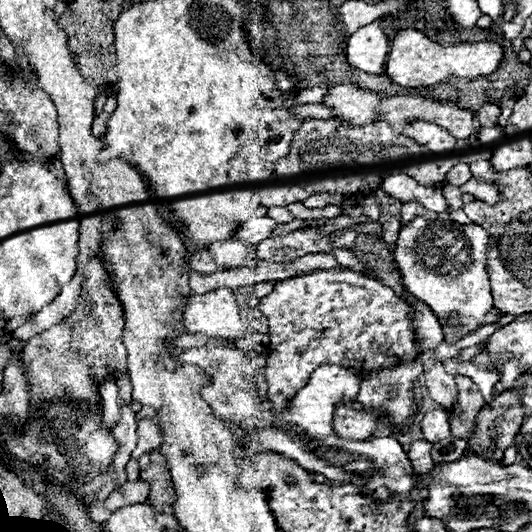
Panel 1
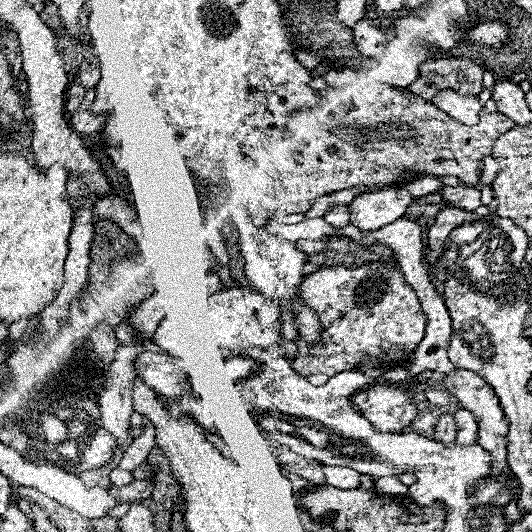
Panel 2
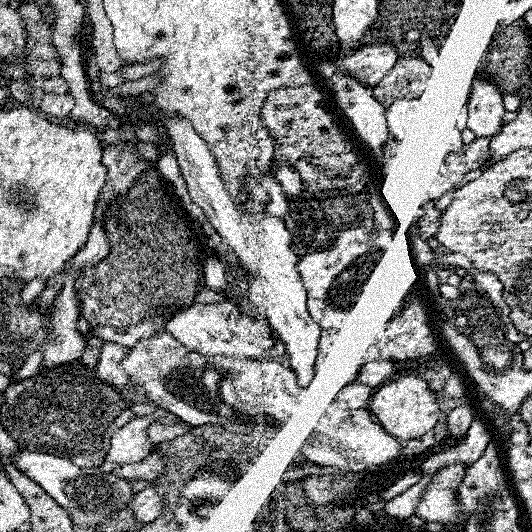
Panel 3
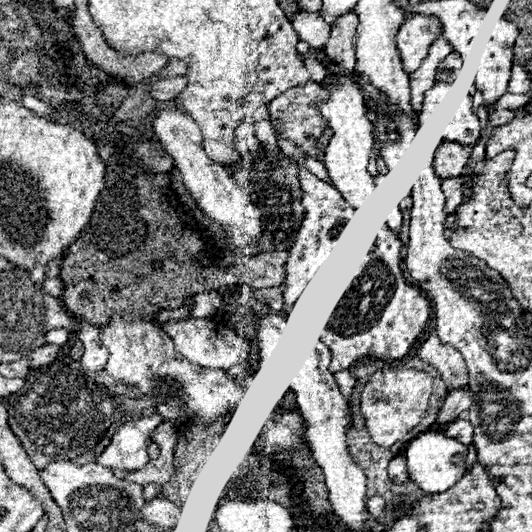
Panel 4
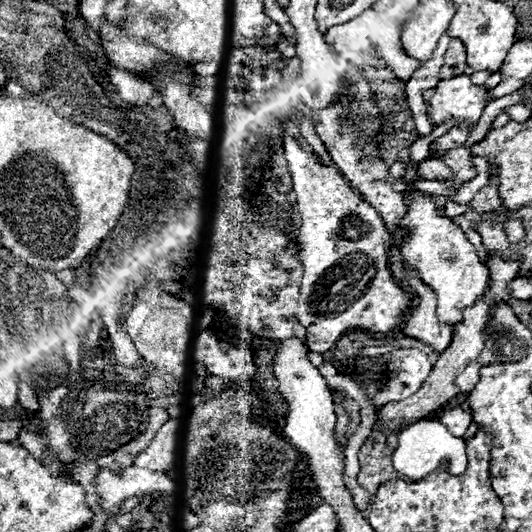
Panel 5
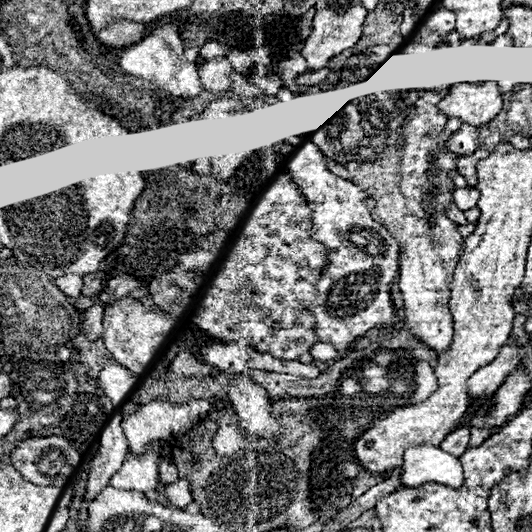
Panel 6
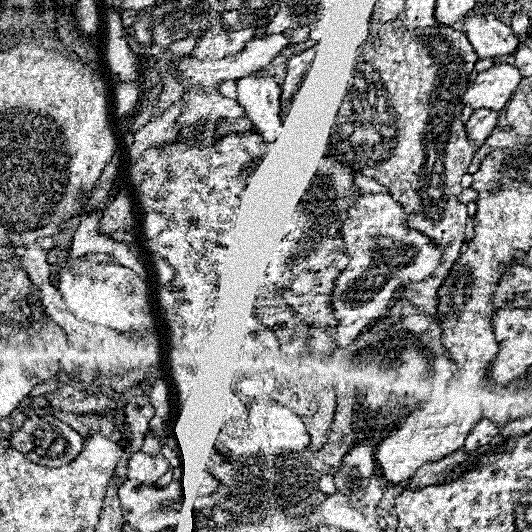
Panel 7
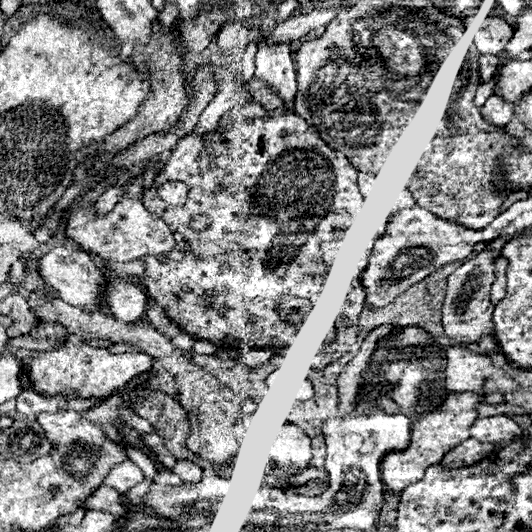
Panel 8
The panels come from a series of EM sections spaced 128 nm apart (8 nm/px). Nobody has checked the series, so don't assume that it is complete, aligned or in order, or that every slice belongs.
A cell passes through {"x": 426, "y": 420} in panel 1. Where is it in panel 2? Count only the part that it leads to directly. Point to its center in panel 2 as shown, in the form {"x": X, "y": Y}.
{"x": 467, "y": 423}

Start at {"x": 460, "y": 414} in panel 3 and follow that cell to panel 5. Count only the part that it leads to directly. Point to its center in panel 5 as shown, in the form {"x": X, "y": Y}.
{"x": 469, "y": 379}

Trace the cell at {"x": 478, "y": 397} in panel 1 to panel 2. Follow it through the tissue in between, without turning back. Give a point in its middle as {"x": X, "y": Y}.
{"x": 474, "y": 394}

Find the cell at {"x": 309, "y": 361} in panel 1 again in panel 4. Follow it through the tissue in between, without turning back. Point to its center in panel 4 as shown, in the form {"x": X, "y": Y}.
{"x": 363, "y": 307}

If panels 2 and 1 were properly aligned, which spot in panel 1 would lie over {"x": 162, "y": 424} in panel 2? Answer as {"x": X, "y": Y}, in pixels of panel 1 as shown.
{"x": 167, "y": 416}

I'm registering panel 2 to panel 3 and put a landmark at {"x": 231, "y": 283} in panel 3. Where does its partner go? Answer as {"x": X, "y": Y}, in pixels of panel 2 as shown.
{"x": 249, "y": 279}

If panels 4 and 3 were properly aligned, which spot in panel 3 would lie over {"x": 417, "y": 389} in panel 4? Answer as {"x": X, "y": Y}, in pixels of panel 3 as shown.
{"x": 440, "y": 382}

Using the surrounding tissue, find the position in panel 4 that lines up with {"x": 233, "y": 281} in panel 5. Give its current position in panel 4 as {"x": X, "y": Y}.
{"x": 235, "y": 282}

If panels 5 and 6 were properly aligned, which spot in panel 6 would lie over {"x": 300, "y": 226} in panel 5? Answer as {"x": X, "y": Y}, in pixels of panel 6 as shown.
{"x": 303, "y": 239}

